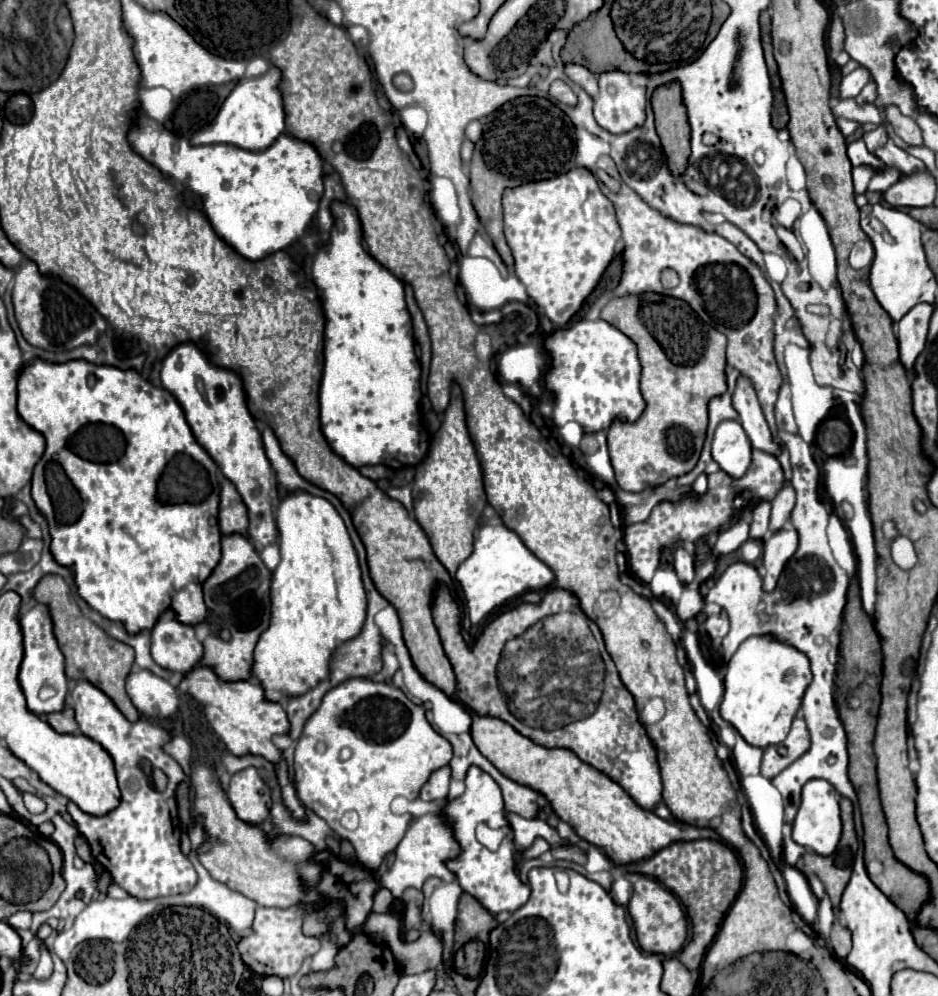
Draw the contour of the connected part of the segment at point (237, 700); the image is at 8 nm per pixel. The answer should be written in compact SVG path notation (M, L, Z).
M197 666L187 676L183 676L179 688L183 692L191 694L197 702L203 704L205 716L207 716L211 728L219 734L219 738L223 740L223 744L227 746L227 750L233 756L255 754L255 756L263 756L267 762L271 762L275 766L277 784L281 786L281 798L283 798L285 808L291 812L291 816L295 820L307 820L305 806L299 802L295 786L289 780L289 768L287 768L287 762L283 758L283 752L273 744L273 736L289 734L291 724L287 720L285 708L281 704L273 704L273 702L265 700L259 684L253 684L253 682L221 682L215 676L215 672L207 666Z

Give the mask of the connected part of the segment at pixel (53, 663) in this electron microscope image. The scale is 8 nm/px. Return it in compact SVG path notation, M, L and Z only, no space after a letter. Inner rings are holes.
M35 604L21 620L21 634L23 634L23 662L19 668L19 684L27 700L27 708L37 716L47 716L53 712L63 712L65 708L65 696L67 696L67 676L65 676L65 658L57 646L57 640L53 636L53 624L51 616L45 604ZM43 684L51 684L57 688L57 694L49 700L39 700L39 688Z

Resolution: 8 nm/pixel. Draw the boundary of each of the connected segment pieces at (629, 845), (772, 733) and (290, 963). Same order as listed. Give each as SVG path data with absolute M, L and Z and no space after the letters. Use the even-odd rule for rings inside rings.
M472 713L471 717L471 736L479 752L509 780L543 794L551 802L557 816L567 822L579 834L579 838L599 846L603 852L607 852L607 856L613 850L613 864L617 866L643 862L673 842L719 838L711 828L667 822L655 816L651 810L639 808L639 804L635 804L619 784L581 762L571 750L543 748L521 736L507 722L493 716Z
M751 636L739 646L726 666L721 718L727 720L751 746L767 748L779 744L785 740L791 728L809 682L811 670L805 654L775 642L771 636ZM789 670L793 670L795 676L787 682L785 672Z
M295 904L291 908L263 908L257 906L253 920L253 934L243 936L237 948L239 954L255 974L277 976L281 980L293 978L307 956L313 956L321 948L321 936L303 934L303 918L307 914L307 904Z

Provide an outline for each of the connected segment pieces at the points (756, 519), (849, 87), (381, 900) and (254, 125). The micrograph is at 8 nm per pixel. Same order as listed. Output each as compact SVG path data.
M759 500L751 506L751 530L749 536L753 540L761 540L767 532L769 526L769 512L771 512L771 504L767 500Z
M859 66L851 74L843 76L841 88L839 88L841 98L855 98L863 90L863 86L869 82L869 78L871 78L871 72L867 68L863 68L863 66Z
M379 888L379 892L375 894L375 904L373 904L373 910L375 910L375 912L387 912L391 902L393 902L393 896L391 896L391 892L389 892L389 890L383 890L383 888Z
M271 66L263 76L243 80L233 88L233 92L227 96L223 106L219 108L219 114L215 116L213 124L207 128L195 132L191 138L193 144L233 144L245 150L265 150L275 142L279 134L285 132L285 114L283 114L283 96L281 96L281 78L277 66Z

